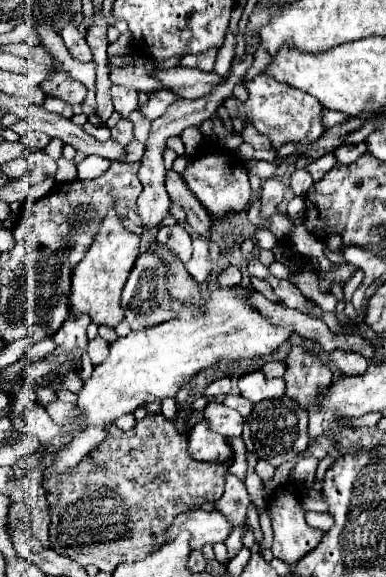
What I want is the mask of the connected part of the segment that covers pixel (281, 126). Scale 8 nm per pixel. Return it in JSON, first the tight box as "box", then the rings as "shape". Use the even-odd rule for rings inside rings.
{"box":[224,74,324,148],"shape":[[[260,74],[248,84],[248,100],[240,102],[236,98],[226,98],[224,108],[232,118],[238,118],[238,114],[246,114],[246,118],[252,122],[252,126],[270,138],[274,148],[280,148],[282,142],[300,142],[300,144],[310,144],[316,138],[322,136],[324,128],[320,122],[320,112],[322,106],[318,100],[298,88],[292,88],[290,84],[280,84],[272,82],[272,76]],[[292,128],[292,130],[290,130]]]}

